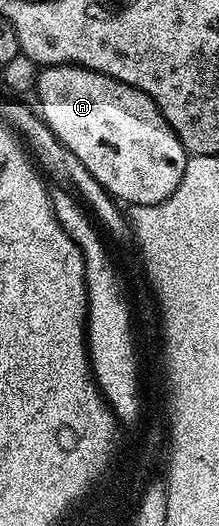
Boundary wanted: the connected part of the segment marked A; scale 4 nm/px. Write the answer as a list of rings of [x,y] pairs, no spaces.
[[[75,65],[45,66],[37,74],[34,91],[40,94],[38,111],[49,129],[86,165],[94,180],[114,200],[124,205],[158,205],[158,201],[166,201],[178,189],[190,156],[166,117],[162,117],[158,105],[146,93],[109,75]]]

